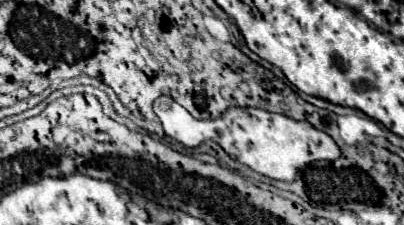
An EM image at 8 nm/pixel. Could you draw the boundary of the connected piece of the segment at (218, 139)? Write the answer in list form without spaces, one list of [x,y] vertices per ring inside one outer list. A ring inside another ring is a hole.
[[[162,96],[154,102],[154,112],[160,118],[164,132],[186,148],[196,148],[198,144],[212,140],[224,148],[240,164],[252,168],[254,172],[292,182],[296,174],[310,162],[316,160],[336,160],[340,156],[340,148],[332,140],[330,134],[314,128],[310,122],[300,122],[288,118],[284,114],[260,110],[260,108],[228,108],[216,120],[196,120],[186,108],[174,102],[168,96]]]

